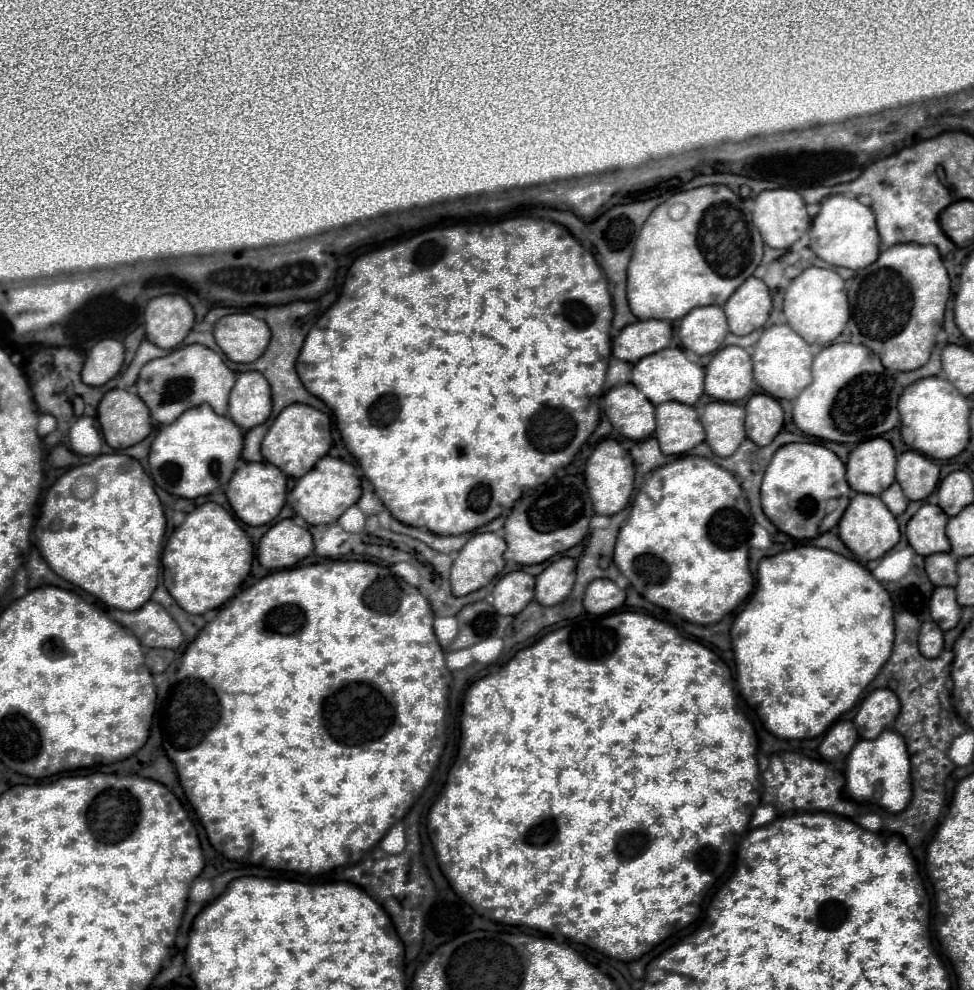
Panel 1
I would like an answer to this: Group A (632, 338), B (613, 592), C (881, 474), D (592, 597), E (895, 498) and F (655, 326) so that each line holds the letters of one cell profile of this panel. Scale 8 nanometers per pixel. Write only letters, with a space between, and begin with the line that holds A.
A F
B D
C
E

